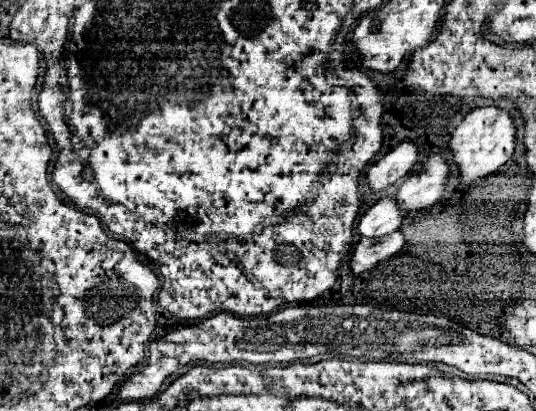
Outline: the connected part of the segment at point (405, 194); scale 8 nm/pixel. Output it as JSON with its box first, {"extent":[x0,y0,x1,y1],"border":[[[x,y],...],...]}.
{"extent":[395,154,449,212],"border":[[[431,154],[417,172],[405,178],[395,200],[403,212],[419,212],[431,208],[445,192],[449,178],[449,164],[443,154]]]}

